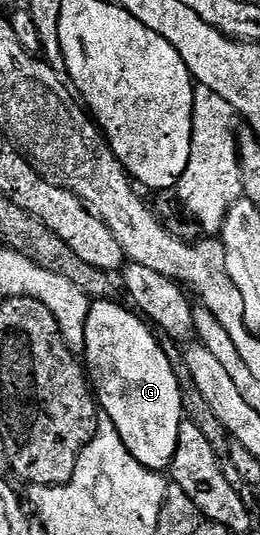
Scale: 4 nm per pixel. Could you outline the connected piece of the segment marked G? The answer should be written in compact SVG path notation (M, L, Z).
M112 298L98 300L89 307L82 360L90 377L90 387L97 405L102 409L103 415L114 422L114 430L118 430L118 438L122 438L126 450L134 454L134 458L151 472L163 473L171 469L178 446L180 425L186 420L184 392L175 370L172 369L175 368L174 361L164 353L163 343L159 339L156 341L157 333L131 307L123 308L114 301Z

